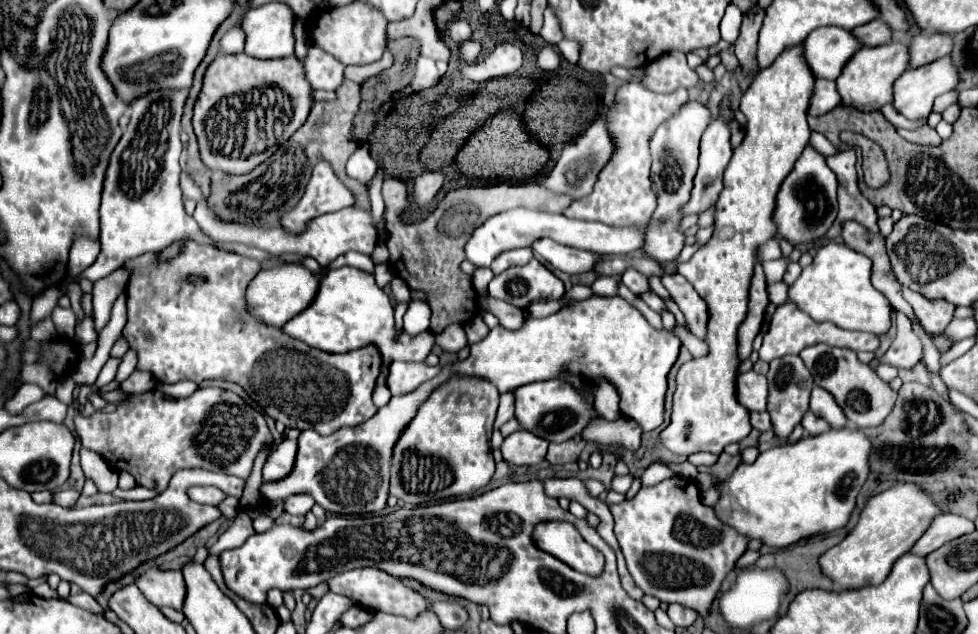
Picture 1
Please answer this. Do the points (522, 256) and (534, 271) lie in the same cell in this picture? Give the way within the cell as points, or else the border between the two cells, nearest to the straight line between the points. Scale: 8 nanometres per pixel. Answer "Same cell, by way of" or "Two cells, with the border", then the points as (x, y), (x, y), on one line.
Two cells, with the border (495, 275), (499, 275), (500, 273), (503, 273), (504, 271), (511, 269), (512, 267), (527, 265), (535, 256)

